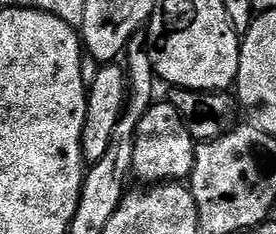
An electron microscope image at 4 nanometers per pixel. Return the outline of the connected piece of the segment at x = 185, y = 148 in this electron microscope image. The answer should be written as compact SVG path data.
M153 102L152 108L142 117L136 130L136 144L134 145L135 178L144 180L148 185L159 185L165 181L184 181L192 174L192 166L196 160L197 144L192 134L186 129L178 109L172 107L171 102Z

